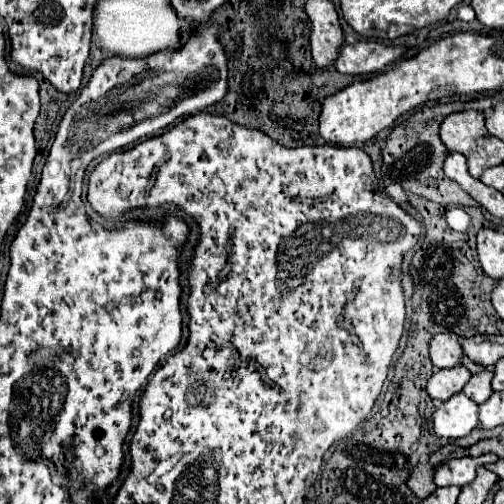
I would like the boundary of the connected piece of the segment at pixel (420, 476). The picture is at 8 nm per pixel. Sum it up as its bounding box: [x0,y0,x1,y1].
[406,463,436,499]

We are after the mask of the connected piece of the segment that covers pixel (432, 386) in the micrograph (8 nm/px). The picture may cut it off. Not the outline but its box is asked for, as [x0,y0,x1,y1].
[426,365,472,403]

